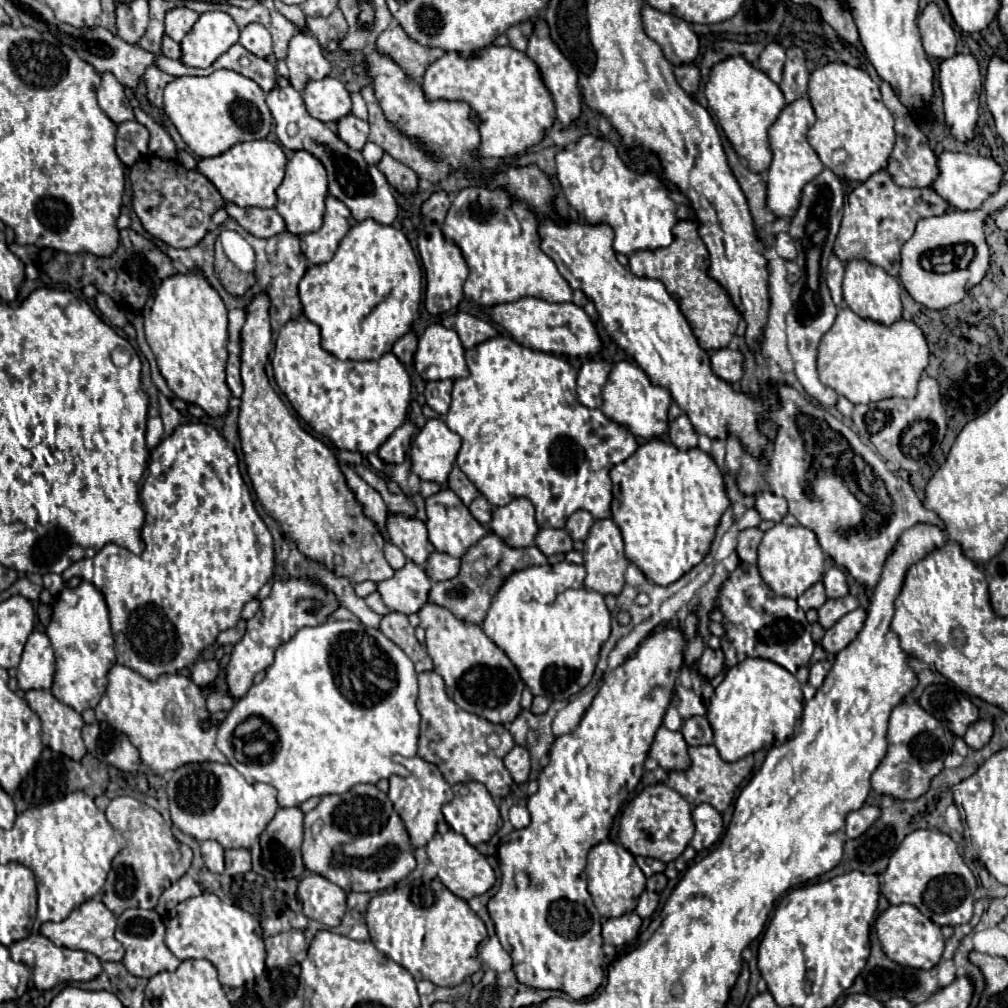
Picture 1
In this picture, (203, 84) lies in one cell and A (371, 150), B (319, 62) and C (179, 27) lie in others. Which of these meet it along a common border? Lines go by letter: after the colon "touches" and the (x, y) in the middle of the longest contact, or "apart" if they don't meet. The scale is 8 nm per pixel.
A: apart
B: apart
C: apart

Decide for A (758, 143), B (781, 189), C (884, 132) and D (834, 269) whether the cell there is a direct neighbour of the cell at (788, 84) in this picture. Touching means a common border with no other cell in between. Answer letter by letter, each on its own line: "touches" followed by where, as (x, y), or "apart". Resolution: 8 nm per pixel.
A: touches (782, 93)
B: touches (796, 100)
C: touches (807, 82)
D: apart

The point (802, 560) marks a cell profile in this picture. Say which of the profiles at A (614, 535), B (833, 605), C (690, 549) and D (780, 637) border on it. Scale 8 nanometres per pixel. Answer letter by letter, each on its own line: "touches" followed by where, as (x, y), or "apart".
A: apart
B: apart
C: apart
D: touches (771, 588)

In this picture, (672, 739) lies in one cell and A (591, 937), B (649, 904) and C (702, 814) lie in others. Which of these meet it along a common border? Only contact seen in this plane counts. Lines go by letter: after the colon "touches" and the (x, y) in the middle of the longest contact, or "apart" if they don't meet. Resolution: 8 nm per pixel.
A: touches (652, 739)
B: apart
C: apart

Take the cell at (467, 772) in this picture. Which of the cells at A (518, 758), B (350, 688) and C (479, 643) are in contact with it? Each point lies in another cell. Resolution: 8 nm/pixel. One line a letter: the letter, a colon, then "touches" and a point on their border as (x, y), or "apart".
A: touches (507, 768)
B: touches (419, 714)
C: touches (462, 708)

